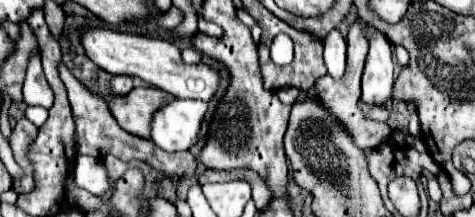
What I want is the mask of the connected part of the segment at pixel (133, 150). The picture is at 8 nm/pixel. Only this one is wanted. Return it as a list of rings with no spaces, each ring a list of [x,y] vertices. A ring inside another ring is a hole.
[[[60,61],[58,63],[58,73],[60,73],[60,79],[64,81],[66,89],[68,89],[68,99],[70,99],[70,105],[72,105],[72,113],[74,113],[74,123],[76,123],[76,151],[78,155],[92,155],[92,157],[102,157],[102,155],[116,155],[124,161],[130,161],[130,159],[138,159],[138,161],[144,161],[156,169],[162,169],[170,175],[178,175],[178,177],[194,177],[196,173],[196,159],[192,157],[190,151],[174,151],[174,153],[166,153],[158,147],[154,147],[148,139],[142,139],[142,137],[136,137],[136,135],[130,135],[128,131],[124,131],[116,119],[112,117],[112,113],[108,111],[104,99],[96,93],[92,93],[90,89],[86,89],[70,71],[68,67]]]

